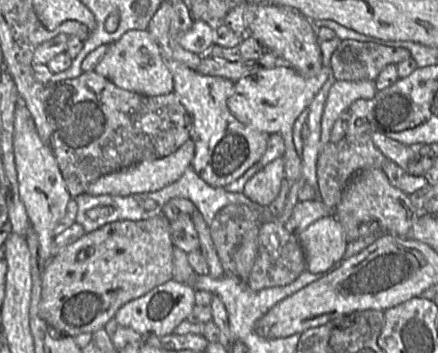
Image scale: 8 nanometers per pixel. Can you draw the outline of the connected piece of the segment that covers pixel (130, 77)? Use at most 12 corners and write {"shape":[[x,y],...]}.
{"shape":[[147,30],[110,44],[94,72],[145,96],[174,92]]}

